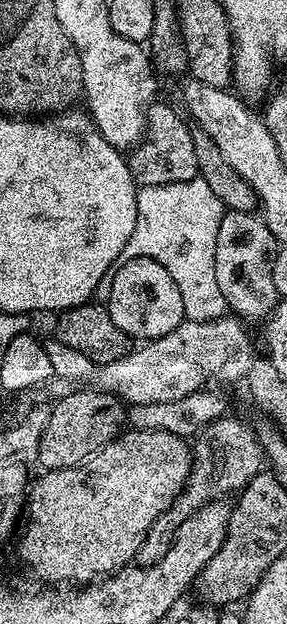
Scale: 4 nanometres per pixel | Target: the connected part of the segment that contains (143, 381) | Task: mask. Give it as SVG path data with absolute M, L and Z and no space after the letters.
M226 314L213 321L184 320L171 334L134 347L128 356L100 365L95 372L95 384L102 392L111 392L122 401L134 404L159 402L166 404L175 398L204 389L205 375L218 372L225 380L237 380L251 367L249 355L253 344L245 333L246 325L236 315Z

